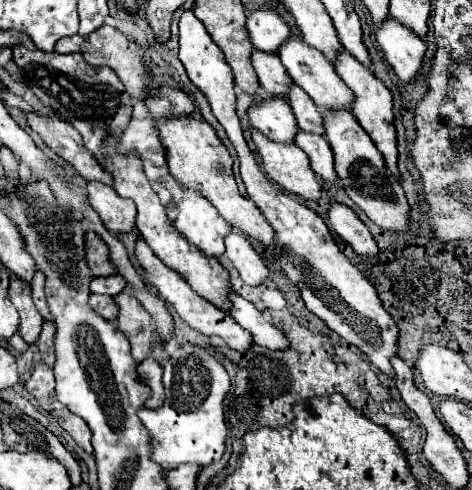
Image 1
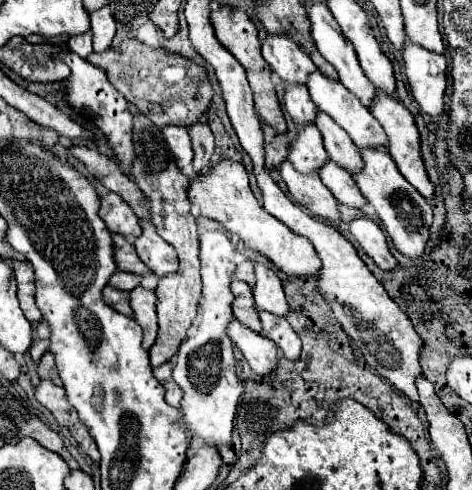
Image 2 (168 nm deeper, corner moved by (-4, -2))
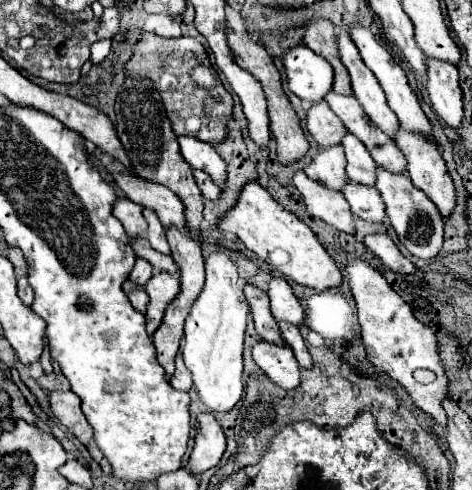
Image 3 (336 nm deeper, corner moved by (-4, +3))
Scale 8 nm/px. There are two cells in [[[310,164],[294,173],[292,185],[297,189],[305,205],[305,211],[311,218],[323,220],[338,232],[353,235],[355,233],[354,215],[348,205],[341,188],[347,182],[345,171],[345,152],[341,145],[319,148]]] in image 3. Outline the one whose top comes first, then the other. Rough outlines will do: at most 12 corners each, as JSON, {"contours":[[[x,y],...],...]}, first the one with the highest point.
{"contours":[[[341,145],[319,148],[306,176],[331,190],[347,182]],[[294,173],[305,211],[338,232],[355,233],[354,215],[342,191]]]}

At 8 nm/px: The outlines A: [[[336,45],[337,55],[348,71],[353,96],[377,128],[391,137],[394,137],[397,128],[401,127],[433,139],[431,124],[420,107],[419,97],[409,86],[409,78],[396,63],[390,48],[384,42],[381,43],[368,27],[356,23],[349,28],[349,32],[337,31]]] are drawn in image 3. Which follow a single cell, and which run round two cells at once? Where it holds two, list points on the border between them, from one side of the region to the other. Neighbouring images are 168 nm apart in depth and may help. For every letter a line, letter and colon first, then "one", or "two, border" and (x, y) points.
A: two, border (349, 32), (349, 38), (361, 61), (377, 80), (388, 107), (397, 117), (399, 126)

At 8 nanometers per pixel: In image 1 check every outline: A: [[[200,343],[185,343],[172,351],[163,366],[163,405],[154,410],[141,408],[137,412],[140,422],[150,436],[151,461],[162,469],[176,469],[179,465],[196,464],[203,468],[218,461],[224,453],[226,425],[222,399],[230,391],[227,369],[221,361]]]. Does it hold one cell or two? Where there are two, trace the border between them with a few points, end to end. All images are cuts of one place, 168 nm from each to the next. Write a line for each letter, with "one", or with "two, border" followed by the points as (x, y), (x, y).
A: one

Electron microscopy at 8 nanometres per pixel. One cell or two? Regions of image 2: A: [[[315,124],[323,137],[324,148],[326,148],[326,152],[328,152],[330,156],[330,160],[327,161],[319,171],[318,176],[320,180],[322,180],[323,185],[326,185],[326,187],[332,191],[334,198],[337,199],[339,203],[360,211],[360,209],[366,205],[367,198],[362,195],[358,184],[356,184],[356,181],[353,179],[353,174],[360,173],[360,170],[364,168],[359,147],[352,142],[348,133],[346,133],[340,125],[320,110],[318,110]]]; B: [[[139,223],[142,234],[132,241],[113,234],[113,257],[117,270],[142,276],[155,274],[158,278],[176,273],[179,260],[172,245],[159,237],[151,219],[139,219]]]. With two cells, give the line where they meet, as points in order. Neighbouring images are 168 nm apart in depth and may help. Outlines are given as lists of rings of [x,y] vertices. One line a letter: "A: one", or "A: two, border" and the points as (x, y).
A: two, border (330, 160), (333, 160), (352, 174)
B: two, border (132, 241), (131, 243), (139, 258), (153, 273)

